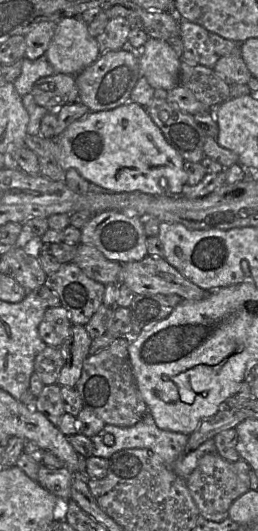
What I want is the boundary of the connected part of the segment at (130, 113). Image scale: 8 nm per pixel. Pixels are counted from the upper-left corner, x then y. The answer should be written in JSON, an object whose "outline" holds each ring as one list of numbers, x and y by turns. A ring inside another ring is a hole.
{"outline":[[128,101,114,108,99,112,88,112,74,121,57,139,59,146,58,162,65,170,74,169,89,183,94,183,107,192,141,192,158,196,179,196,187,184,184,159,167,142,161,130,148,115,145,107]]}

